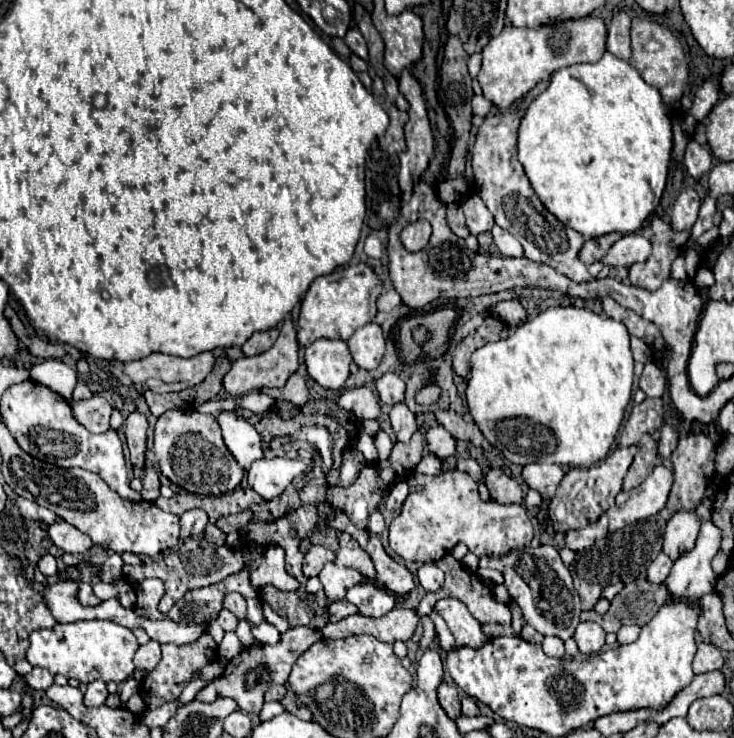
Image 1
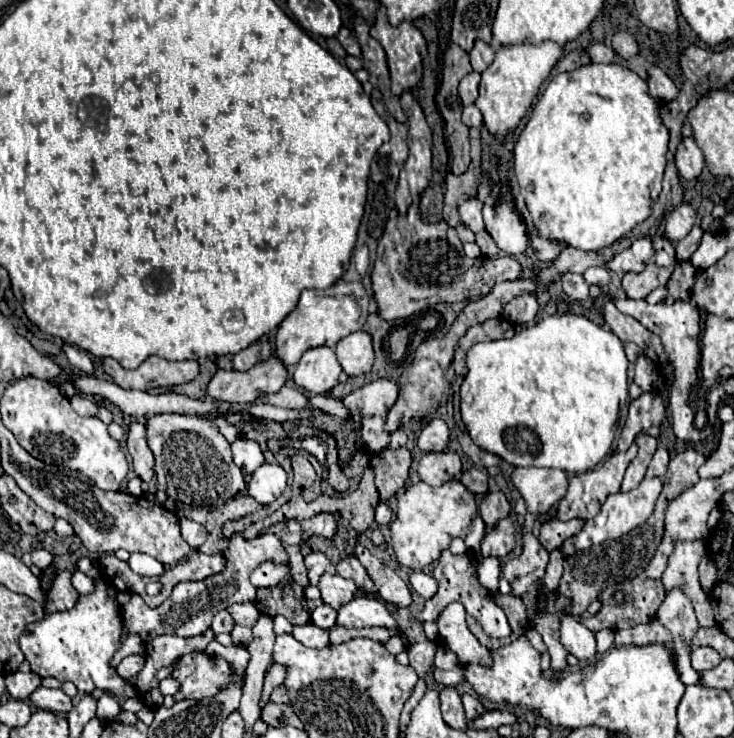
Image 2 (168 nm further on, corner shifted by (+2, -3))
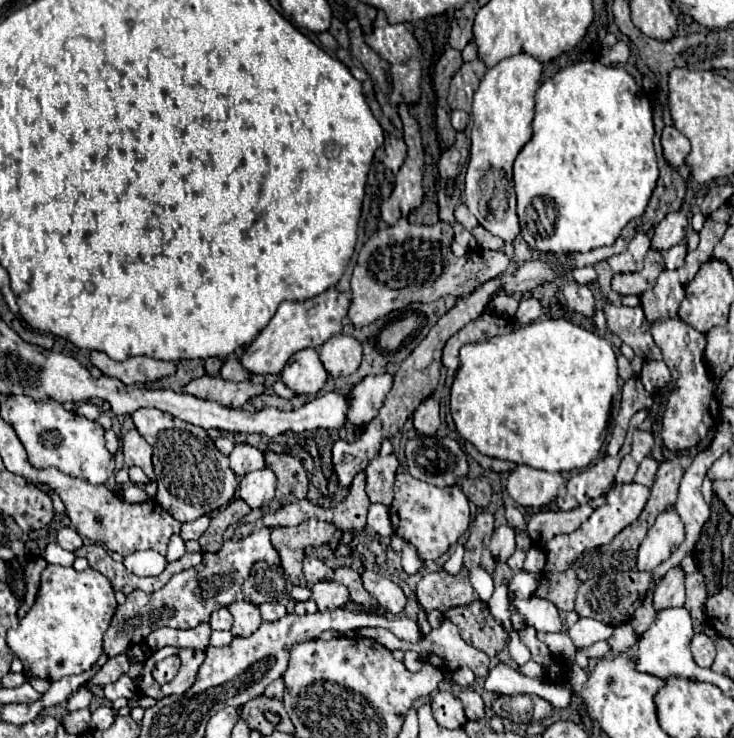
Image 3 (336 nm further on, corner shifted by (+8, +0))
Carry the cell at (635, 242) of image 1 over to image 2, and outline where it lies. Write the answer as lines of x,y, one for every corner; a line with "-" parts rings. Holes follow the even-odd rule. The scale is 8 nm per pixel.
642,237
642,239
636,239
628,249
618,253
612,261
608,261
606,267
618,275
640,273
652,261
652,255
654,255
652,241
648,237

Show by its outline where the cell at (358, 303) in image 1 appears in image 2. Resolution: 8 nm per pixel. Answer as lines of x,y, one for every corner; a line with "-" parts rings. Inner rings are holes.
338,281
326,293
316,289
302,291
296,309
280,323
276,331
274,355
288,367
288,365
296,365
302,353
312,347
320,347
320,345
334,347
342,337
362,329
368,317
368,301
370,297
366,295
360,283

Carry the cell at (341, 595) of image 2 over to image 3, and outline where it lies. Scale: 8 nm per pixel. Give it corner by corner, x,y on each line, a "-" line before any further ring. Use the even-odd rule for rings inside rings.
328,580
316,582
316,584
312,586
312,598
316,600
320,612
340,608
340,606
344,606
344,604
350,600
348,588
346,588
344,584
328,582

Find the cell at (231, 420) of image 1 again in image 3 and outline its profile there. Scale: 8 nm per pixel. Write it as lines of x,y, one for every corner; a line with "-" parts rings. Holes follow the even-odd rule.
236,444
234,450
230,452
230,466
236,472
238,478
242,478
248,472
264,468
264,454
256,450
250,444

